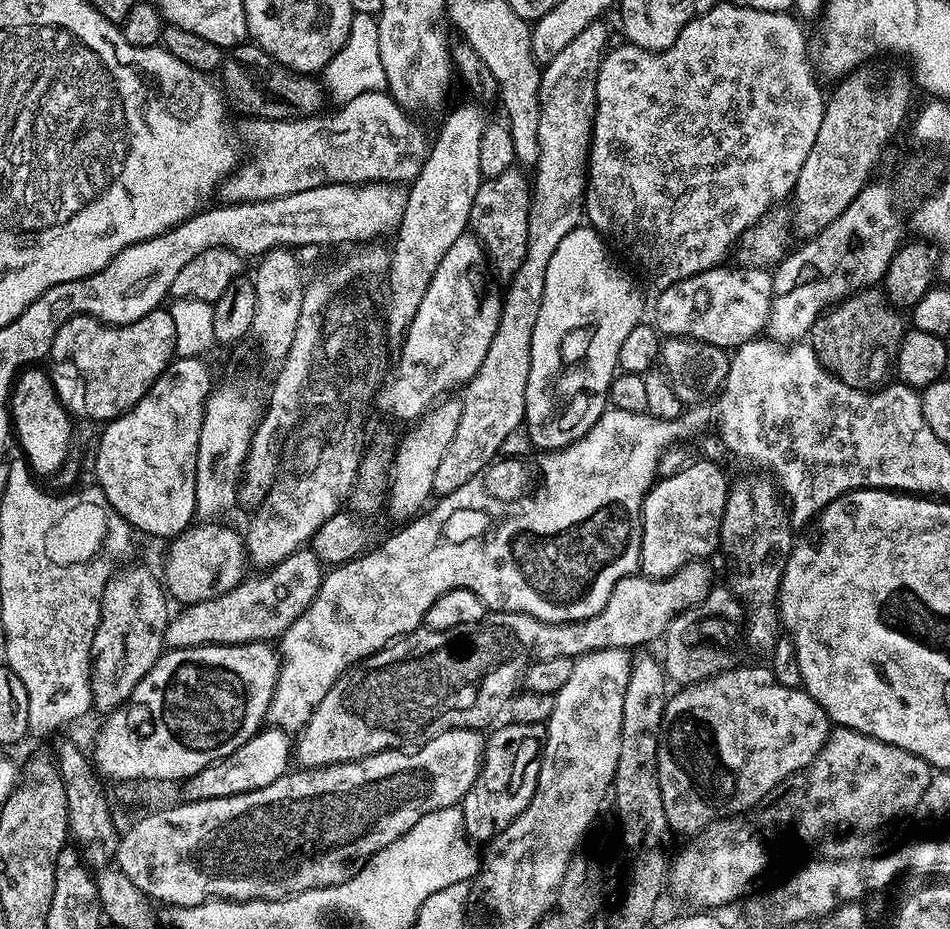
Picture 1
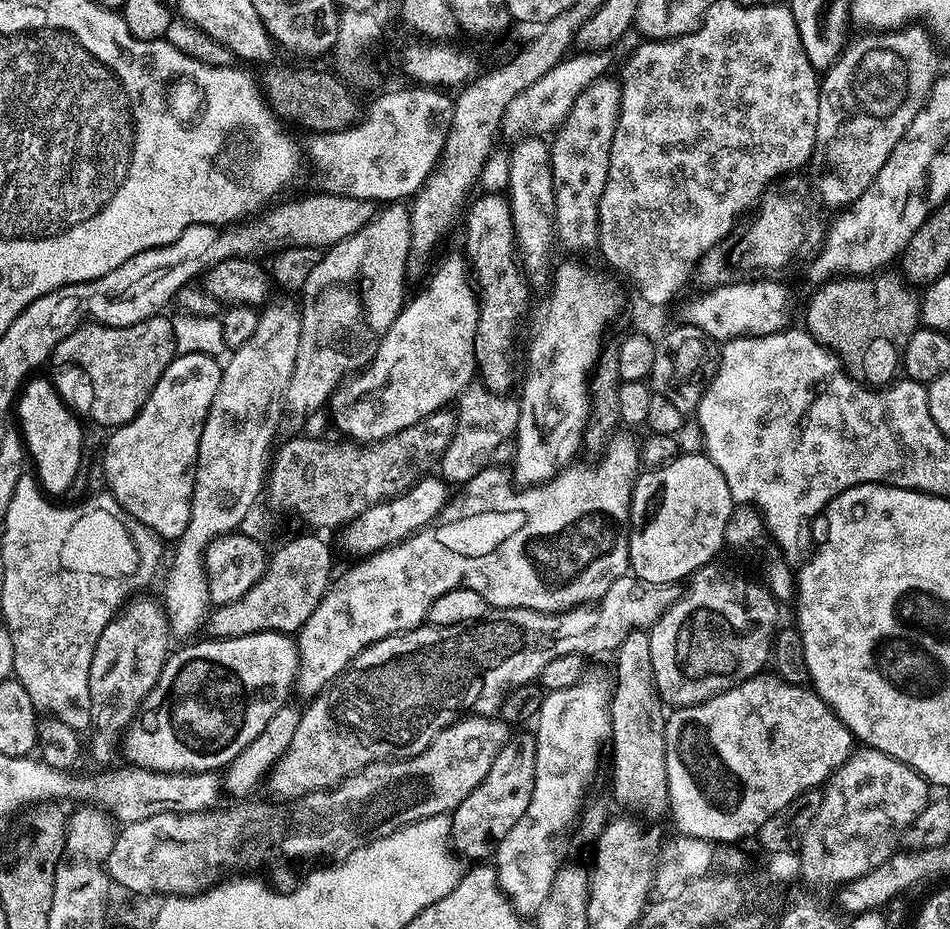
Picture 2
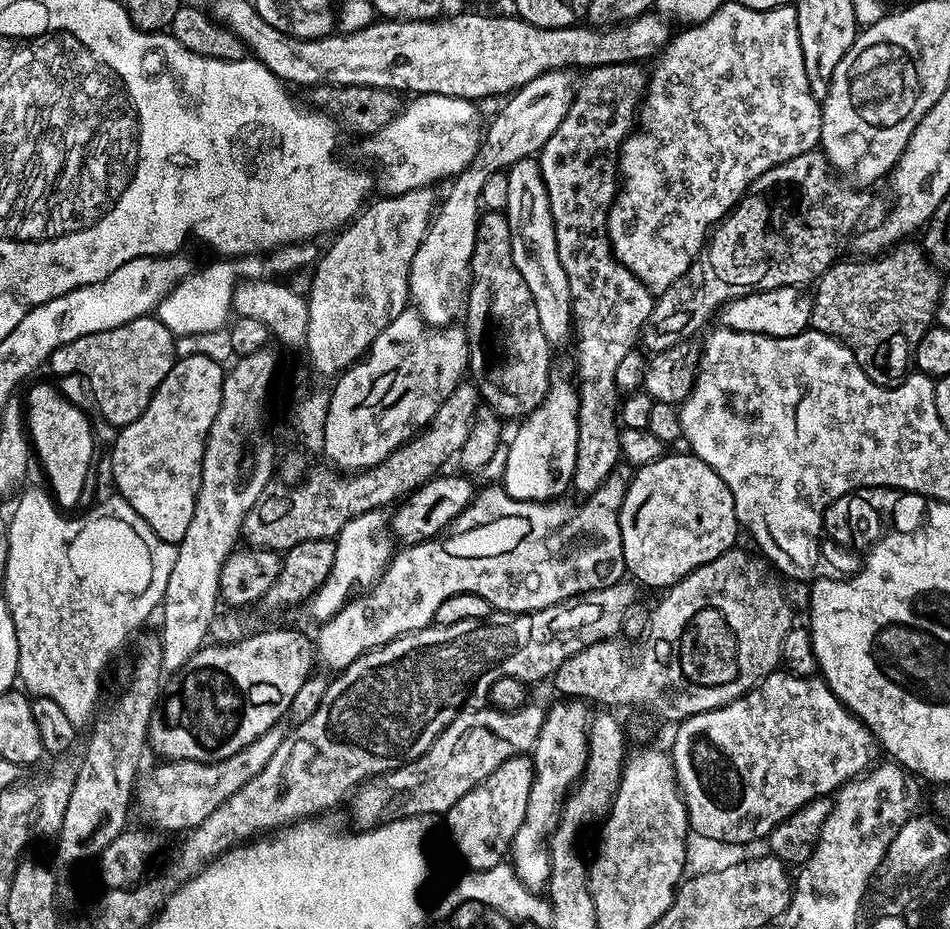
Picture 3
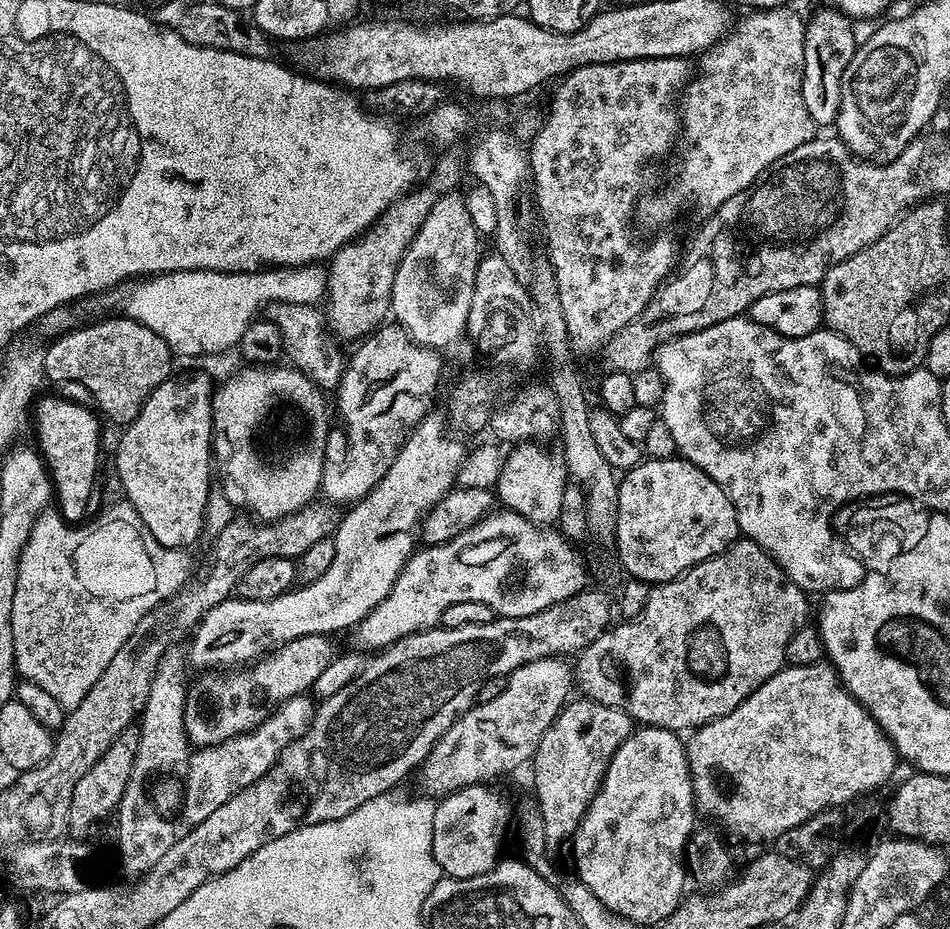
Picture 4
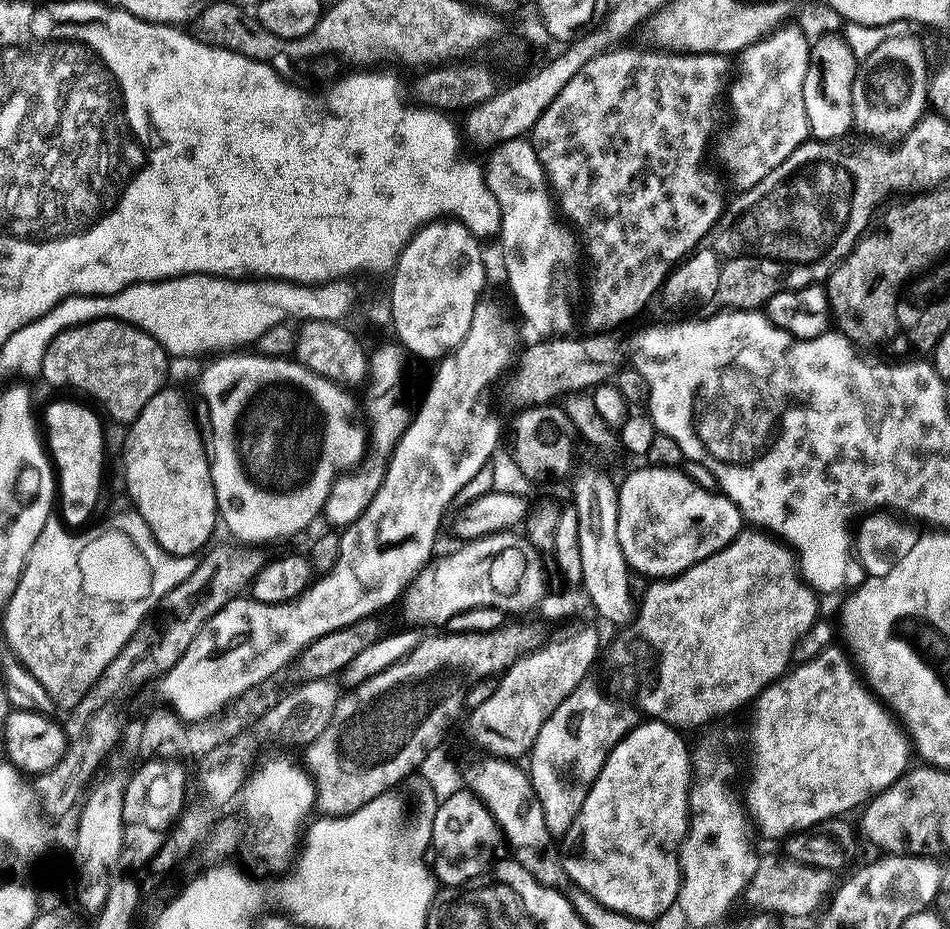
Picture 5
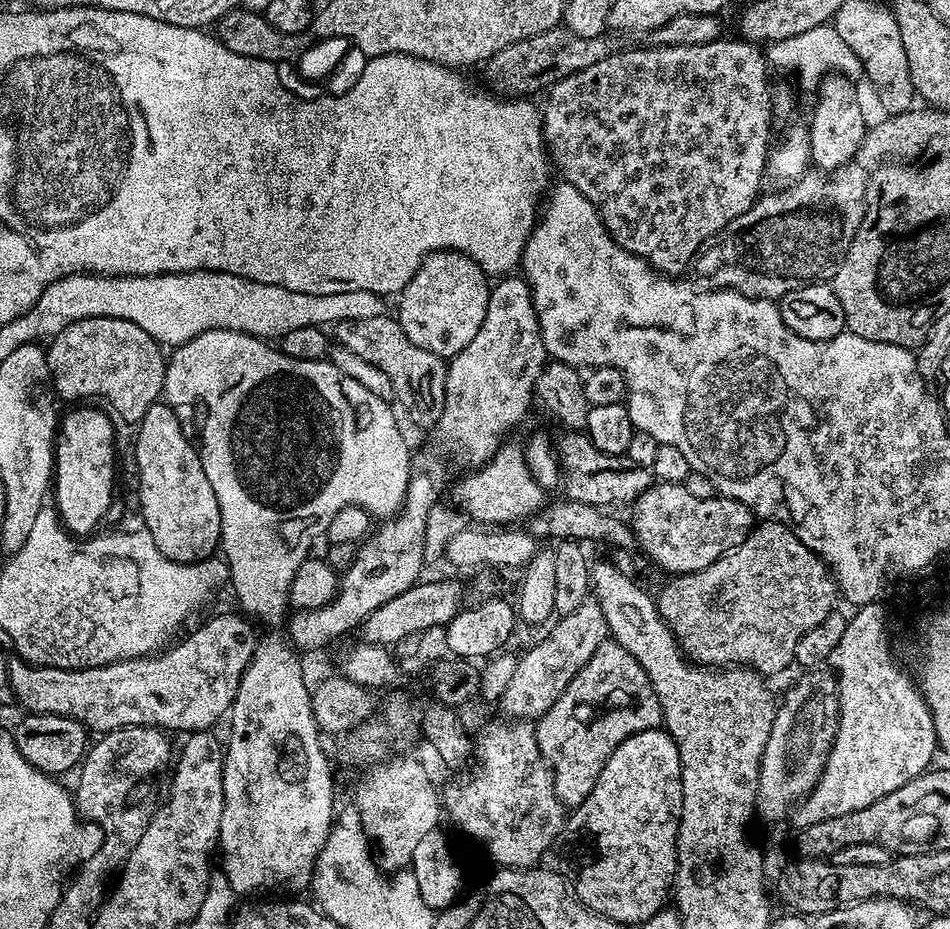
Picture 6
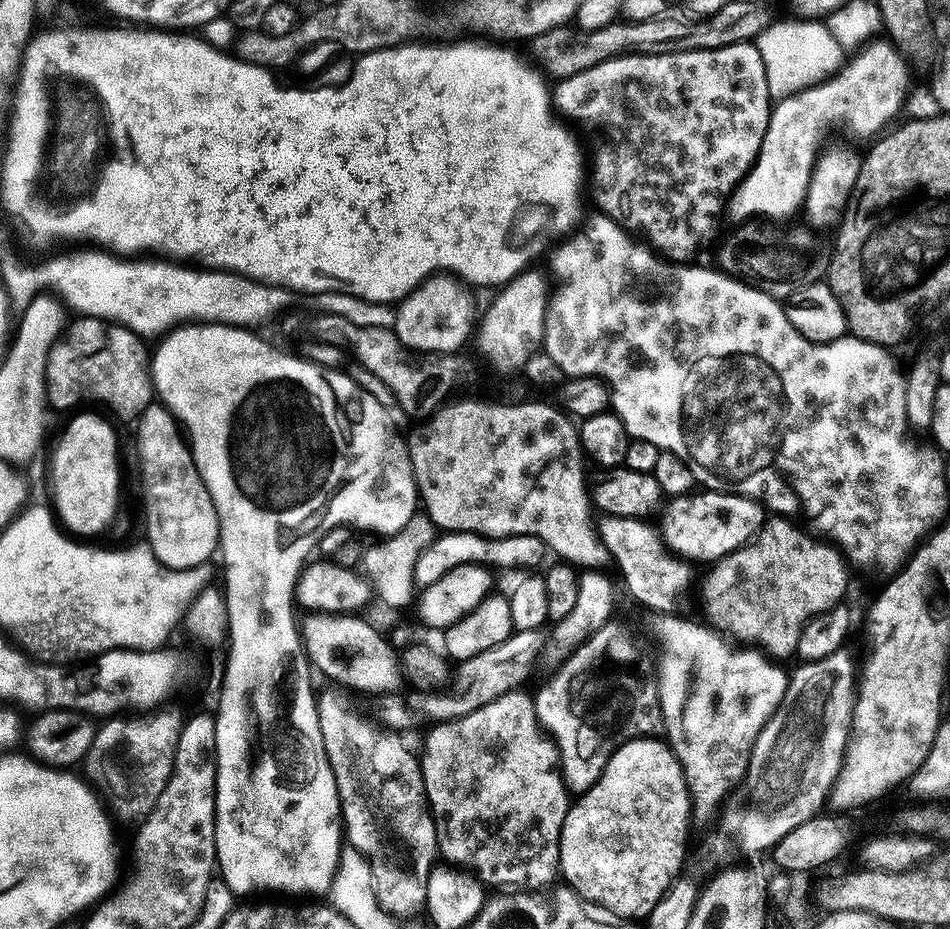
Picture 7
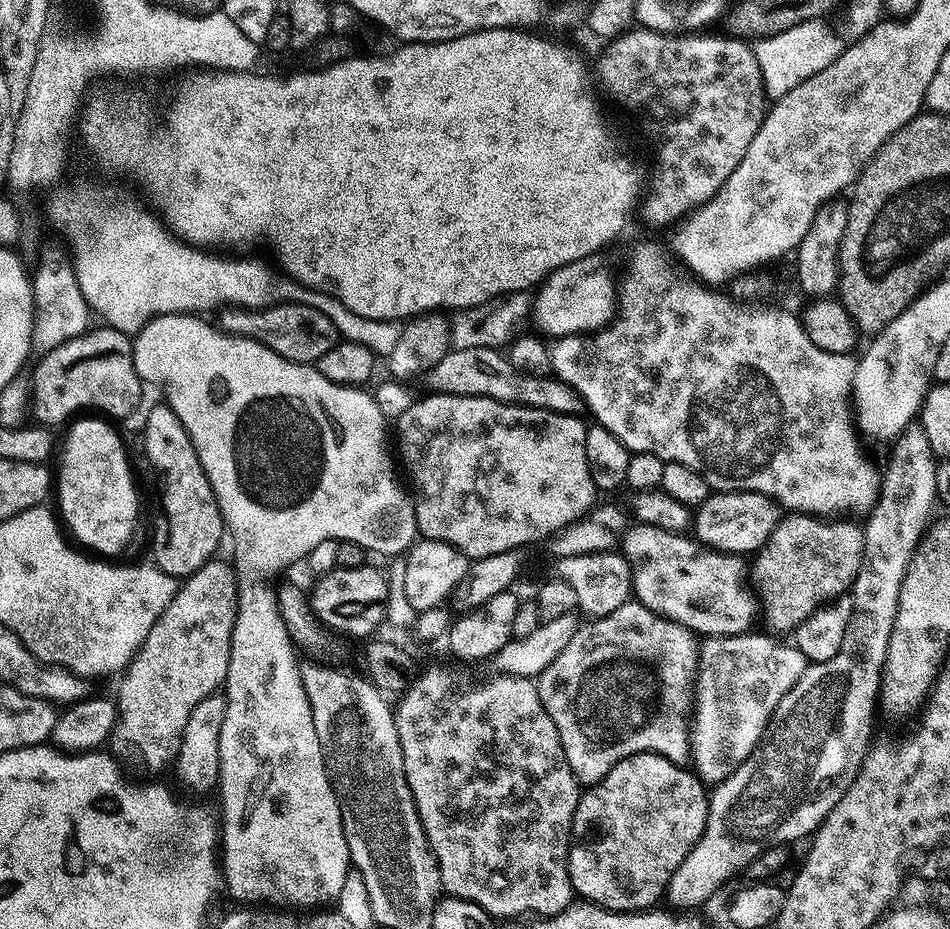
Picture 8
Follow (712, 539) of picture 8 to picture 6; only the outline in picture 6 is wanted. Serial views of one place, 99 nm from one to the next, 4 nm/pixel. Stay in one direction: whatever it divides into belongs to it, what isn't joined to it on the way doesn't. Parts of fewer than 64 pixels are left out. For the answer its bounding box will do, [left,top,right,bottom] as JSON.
[630,483,754,574]

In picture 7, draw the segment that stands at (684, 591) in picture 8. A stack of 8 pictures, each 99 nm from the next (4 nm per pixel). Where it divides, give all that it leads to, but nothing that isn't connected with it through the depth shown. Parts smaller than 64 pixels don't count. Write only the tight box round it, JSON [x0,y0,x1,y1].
[598,515,693,614]

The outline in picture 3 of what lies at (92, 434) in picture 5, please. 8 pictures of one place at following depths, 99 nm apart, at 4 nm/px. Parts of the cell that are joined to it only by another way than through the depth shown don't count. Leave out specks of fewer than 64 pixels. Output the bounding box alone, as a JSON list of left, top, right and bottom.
[26,384,92,510]

